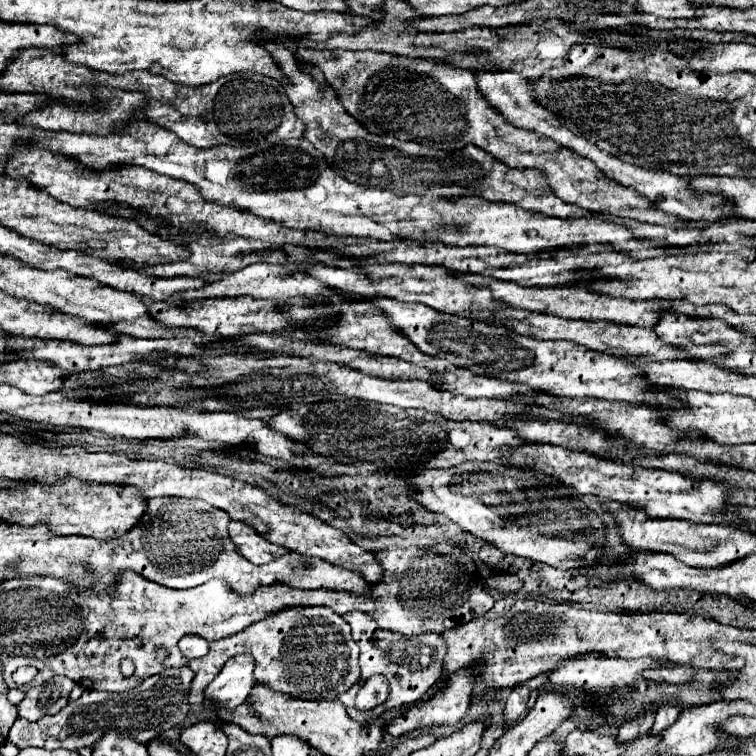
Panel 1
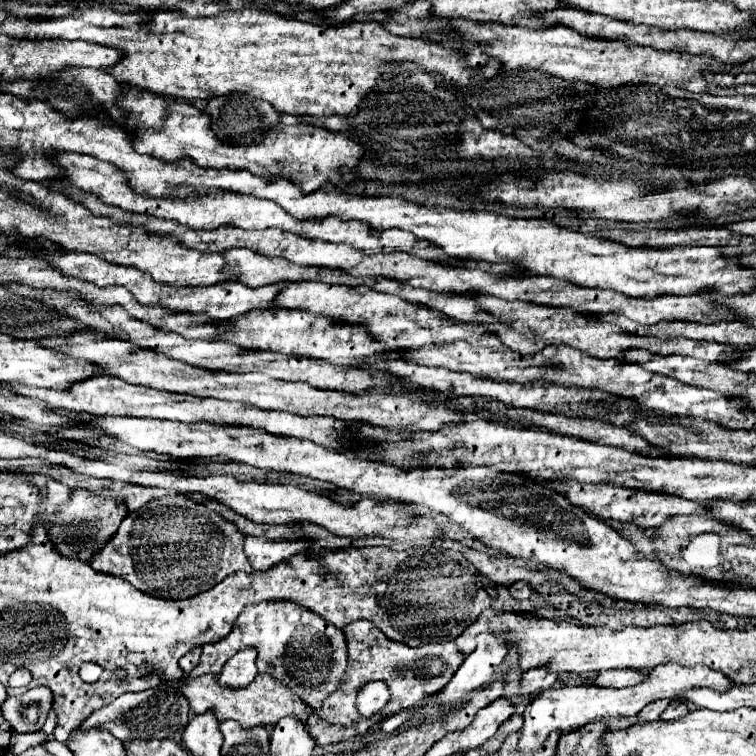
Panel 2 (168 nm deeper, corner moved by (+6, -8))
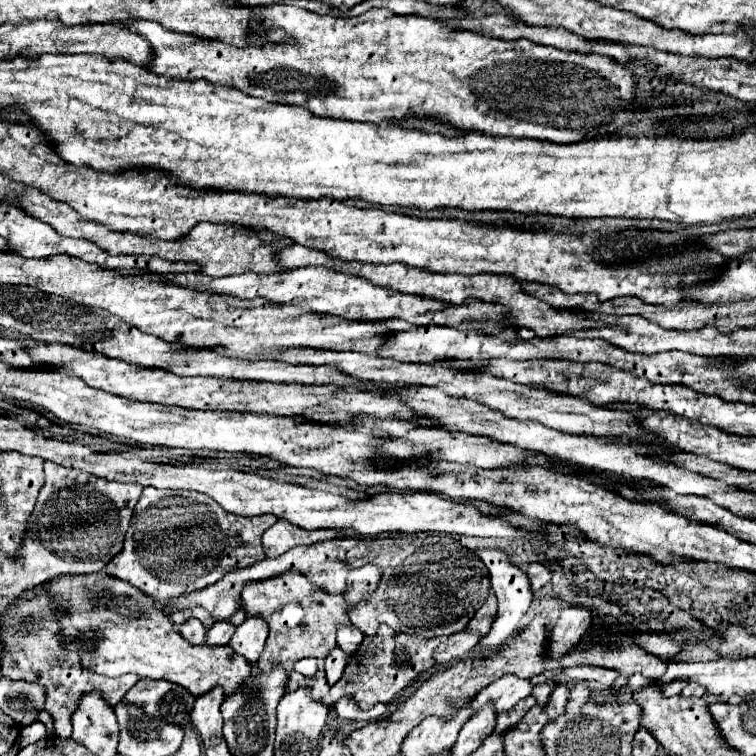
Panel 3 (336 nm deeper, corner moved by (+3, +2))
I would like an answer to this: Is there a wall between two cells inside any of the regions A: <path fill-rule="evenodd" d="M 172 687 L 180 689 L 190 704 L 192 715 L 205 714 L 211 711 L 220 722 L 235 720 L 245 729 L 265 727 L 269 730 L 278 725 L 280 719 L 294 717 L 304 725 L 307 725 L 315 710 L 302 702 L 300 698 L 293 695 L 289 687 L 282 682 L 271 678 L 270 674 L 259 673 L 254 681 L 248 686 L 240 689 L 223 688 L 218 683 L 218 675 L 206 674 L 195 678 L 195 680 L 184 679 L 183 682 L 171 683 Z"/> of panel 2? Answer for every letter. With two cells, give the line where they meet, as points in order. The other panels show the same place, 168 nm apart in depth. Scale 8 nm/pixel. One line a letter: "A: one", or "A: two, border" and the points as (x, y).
A: one

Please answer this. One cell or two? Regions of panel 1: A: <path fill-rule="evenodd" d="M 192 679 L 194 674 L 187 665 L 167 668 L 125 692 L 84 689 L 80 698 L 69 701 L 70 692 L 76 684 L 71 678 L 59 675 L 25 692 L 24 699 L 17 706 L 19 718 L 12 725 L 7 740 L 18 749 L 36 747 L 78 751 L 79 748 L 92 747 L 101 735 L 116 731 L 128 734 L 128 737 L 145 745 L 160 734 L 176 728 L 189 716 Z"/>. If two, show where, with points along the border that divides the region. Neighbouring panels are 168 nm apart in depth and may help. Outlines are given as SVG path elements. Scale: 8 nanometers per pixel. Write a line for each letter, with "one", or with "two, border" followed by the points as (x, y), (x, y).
A: two, border (68, 700), (56, 713), (43, 715), (35, 721), (19, 717)

